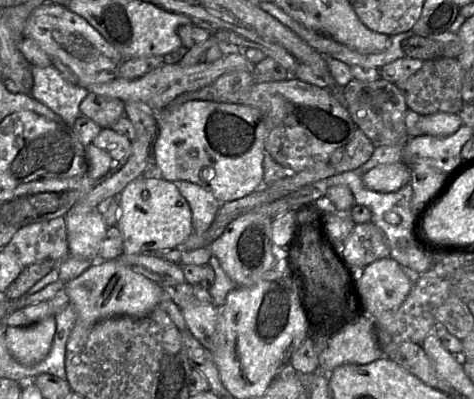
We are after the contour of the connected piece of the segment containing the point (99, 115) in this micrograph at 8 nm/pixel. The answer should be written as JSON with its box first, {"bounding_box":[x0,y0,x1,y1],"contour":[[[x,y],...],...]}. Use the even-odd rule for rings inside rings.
{"bounding_box":[80,93,126,129],"contour":[[[89,93],[80,104],[80,112],[97,123],[102,129],[126,115],[125,103],[118,99]]]}

